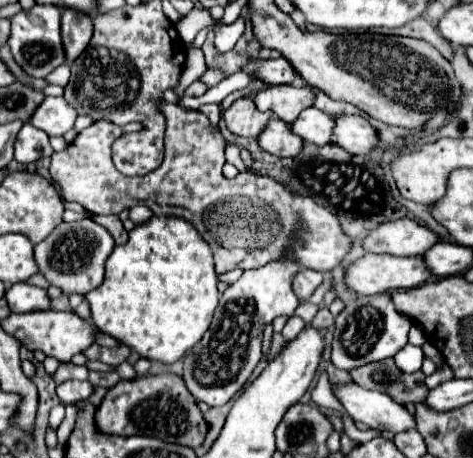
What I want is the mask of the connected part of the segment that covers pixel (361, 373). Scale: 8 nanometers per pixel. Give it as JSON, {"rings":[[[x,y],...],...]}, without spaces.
{"rings":[[[383,359],[377,363],[369,363],[365,367],[353,369],[351,379],[365,387],[365,389],[377,389],[381,393],[387,393],[393,401],[405,405],[415,401],[425,401],[427,387],[425,387],[425,375],[423,371],[417,373],[403,373],[397,369],[393,359]]]}

